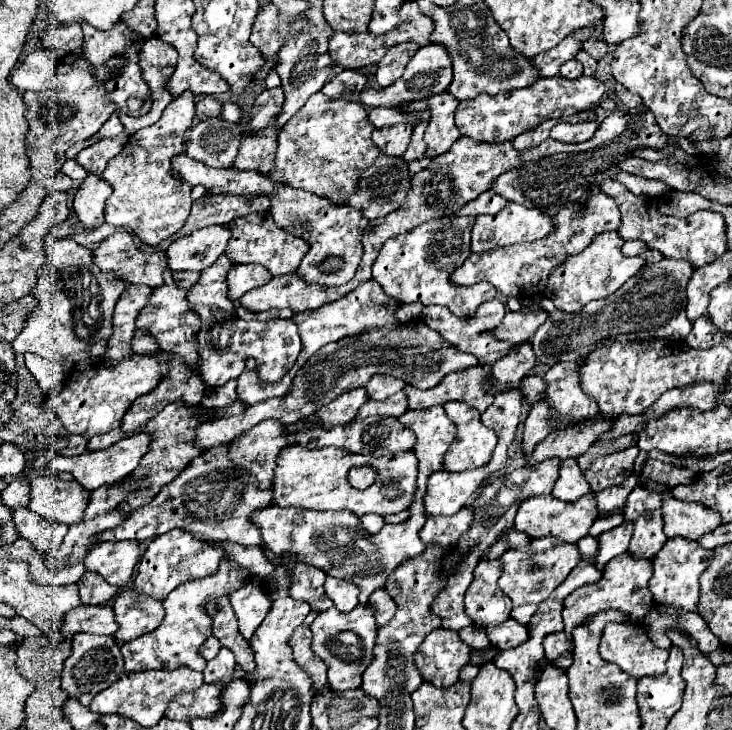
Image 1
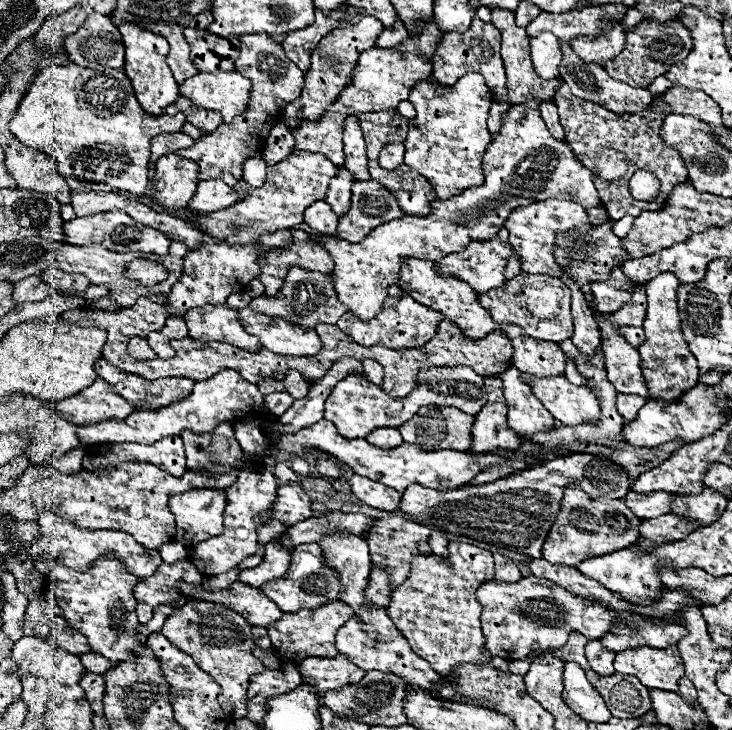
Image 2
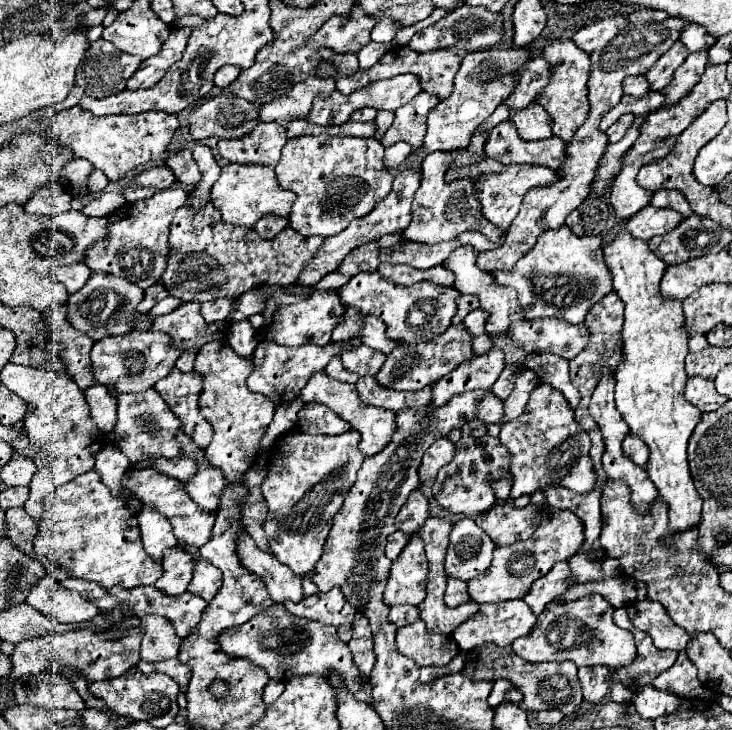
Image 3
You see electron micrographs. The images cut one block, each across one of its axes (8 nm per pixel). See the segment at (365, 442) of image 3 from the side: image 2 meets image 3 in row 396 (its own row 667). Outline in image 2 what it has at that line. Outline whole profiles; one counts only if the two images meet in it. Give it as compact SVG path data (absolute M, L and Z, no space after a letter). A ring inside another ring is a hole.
M346 656L336 658L306 658L300 662L300 674L304 680L314 680L316 690L322 696L330 688L342 688L362 680L366 670L358 668Z

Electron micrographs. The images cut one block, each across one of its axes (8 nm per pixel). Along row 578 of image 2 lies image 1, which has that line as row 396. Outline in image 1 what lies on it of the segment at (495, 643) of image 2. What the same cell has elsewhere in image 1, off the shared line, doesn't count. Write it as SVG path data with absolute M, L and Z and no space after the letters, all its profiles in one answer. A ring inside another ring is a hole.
M526 376L520 384L518 384L518 390L522 394L522 400L530 406L530 404L536 404L538 400L542 400L542 392L546 390L546 380L542 376Z

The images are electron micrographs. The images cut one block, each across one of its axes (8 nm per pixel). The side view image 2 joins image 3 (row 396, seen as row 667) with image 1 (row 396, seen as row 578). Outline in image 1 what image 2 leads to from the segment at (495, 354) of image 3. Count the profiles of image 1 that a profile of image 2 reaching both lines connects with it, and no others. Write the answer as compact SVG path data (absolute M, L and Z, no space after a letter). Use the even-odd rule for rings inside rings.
M474 366L462 372L450 372L450 376L442 378L442 384L430 390L404 386L408 408L420 410L420 408L428 408L434 404L446 404L446 402L458 400L458 402L470 404L482 414L494 400L494 396L490 396L484 386L486 378L490 376L490 368L492 366Z

